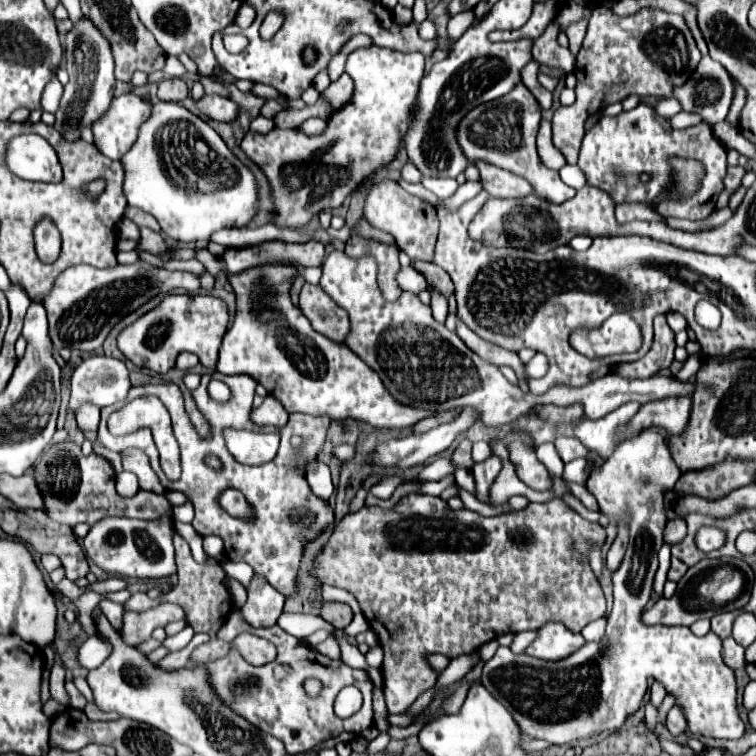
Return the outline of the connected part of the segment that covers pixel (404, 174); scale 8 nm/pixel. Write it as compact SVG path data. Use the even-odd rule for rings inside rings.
M407 162L407 164L401 168L401 178L403 178L405 182L419 182L419 180L421 180L421 172L419 172L411 162Z

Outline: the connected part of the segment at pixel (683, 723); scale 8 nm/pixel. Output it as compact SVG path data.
M673 706L667 714L667 730L671 732L671 736L679 736L687 730L687 718L683 718L683 710L679 710L679 706Z

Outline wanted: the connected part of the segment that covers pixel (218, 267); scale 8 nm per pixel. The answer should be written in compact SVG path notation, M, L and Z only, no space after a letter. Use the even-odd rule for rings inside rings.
M197 248L195 250L195 258L199 258L211 274L217 274L217 272L223 272L225 270L225 262L219 260L217 256L213 256L207 248Z

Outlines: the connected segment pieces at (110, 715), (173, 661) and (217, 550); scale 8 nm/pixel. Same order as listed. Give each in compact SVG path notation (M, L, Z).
M89 702L89 704L85 706L85 714L87 714L91 720L115 720L115 718L119 718L119 714L115 714L115 712L103 712L103 710L99 710L93 702Z
M195 634L195 636L193 636L193 640L191 640L191 642L189 642L183 650L167 654L165 658L161 658L161 660L157 662L157 666L163 666L165 670L181 670L181 668L191 668L193 664L189 662L189 656L191 656L191 652L193 652L199 644L203 644L203 642L209 642L209 634Z
M205 536L203 538L203 548L209 556L213 556L215 560L223 560L225 550L223 550L223 542L219 536Z

